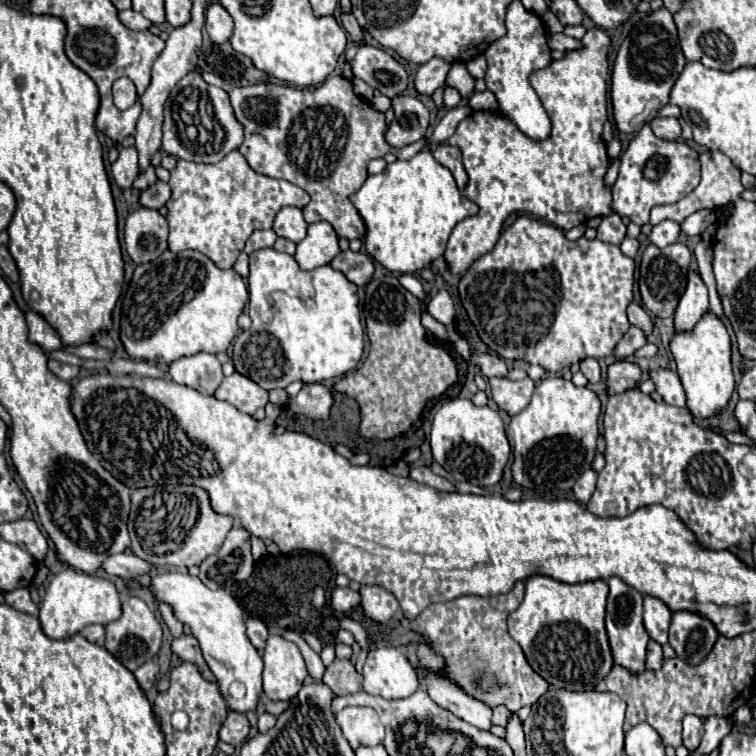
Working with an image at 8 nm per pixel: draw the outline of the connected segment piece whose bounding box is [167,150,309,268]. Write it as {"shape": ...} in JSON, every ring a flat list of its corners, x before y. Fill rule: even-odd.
{"shape":[[237,150,229,152,217,164,177,160,177,166,171,170,169,186,173,192,167,202,169,250,199,250,219,268,231,268,253,230,271,228,275,214,281,208,305,208,309,204,309,194,303,188,287,180,275,180,253,172]]}

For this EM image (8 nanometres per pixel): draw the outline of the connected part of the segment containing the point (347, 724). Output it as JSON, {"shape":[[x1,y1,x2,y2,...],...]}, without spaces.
{"shape":[[347,706,337,714,337,724,353,750,359,746,377,746,385,738,385,726,373,708]]}

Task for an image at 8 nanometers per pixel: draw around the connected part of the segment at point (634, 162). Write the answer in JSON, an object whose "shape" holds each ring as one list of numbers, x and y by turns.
{"shape":[[645,124,639,134,629,142,627,150,621,154,619,178,613,192,613,210,619,216,627,216,631,222,643,226,649,222,649,212,659,204,675,204,683,196,691,194,701,180,701,160,699,152,685,144,683,140,661,140,657,138,649,124]]}

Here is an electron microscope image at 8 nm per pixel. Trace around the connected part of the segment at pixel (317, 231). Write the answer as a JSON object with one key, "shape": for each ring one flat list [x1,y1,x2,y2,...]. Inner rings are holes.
{"shape":[[315,222,309,224,305,240,297,244,295,260,303,270,313,270,317,266,329,264,339,252,339,238,337,232,333,232,333,226,325,222]]}

